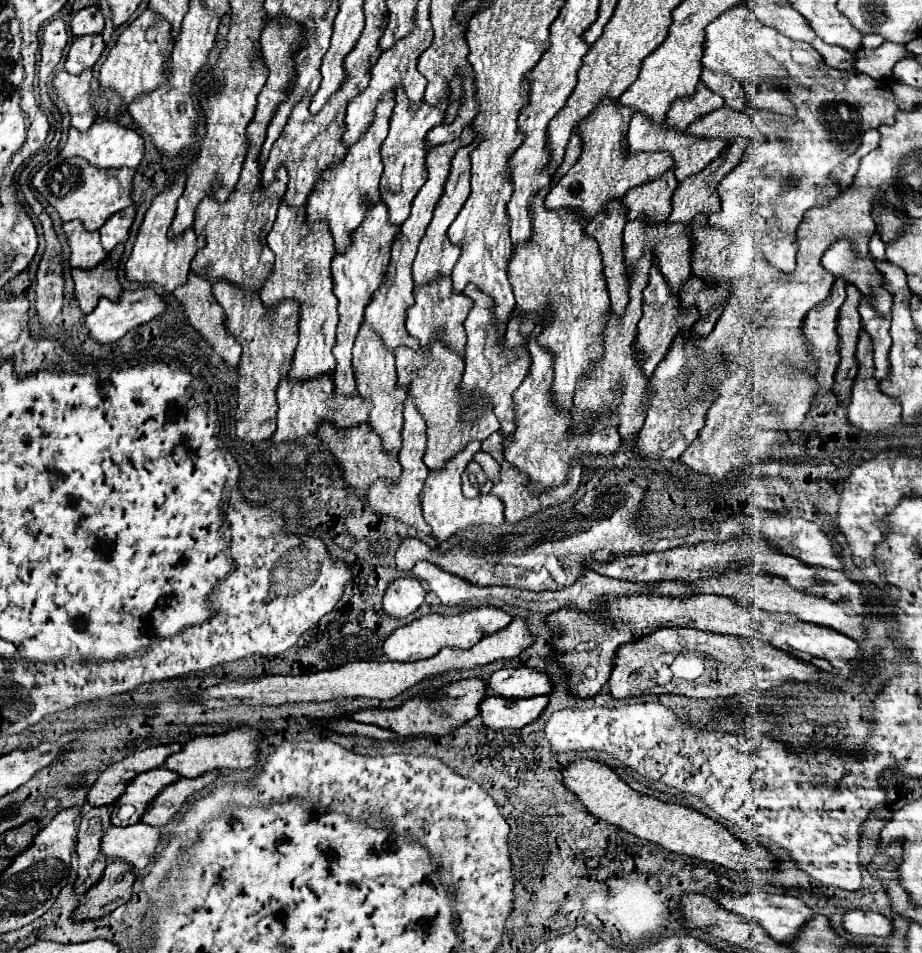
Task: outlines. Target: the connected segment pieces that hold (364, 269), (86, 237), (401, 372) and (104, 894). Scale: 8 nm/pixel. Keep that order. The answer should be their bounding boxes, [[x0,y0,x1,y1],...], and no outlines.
[[331,200,399,394],[65,220,107,268],[395,340,499,470],[73,860,135,920]]

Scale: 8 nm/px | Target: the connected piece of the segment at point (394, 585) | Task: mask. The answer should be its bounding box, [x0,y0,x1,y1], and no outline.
[383,578,425,618]

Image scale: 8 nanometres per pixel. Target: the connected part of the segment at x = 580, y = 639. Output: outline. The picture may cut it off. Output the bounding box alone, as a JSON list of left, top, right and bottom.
[547,594,746,698]

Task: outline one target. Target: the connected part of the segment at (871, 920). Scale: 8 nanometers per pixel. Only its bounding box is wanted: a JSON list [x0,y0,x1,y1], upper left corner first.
[843,910,893,936]

